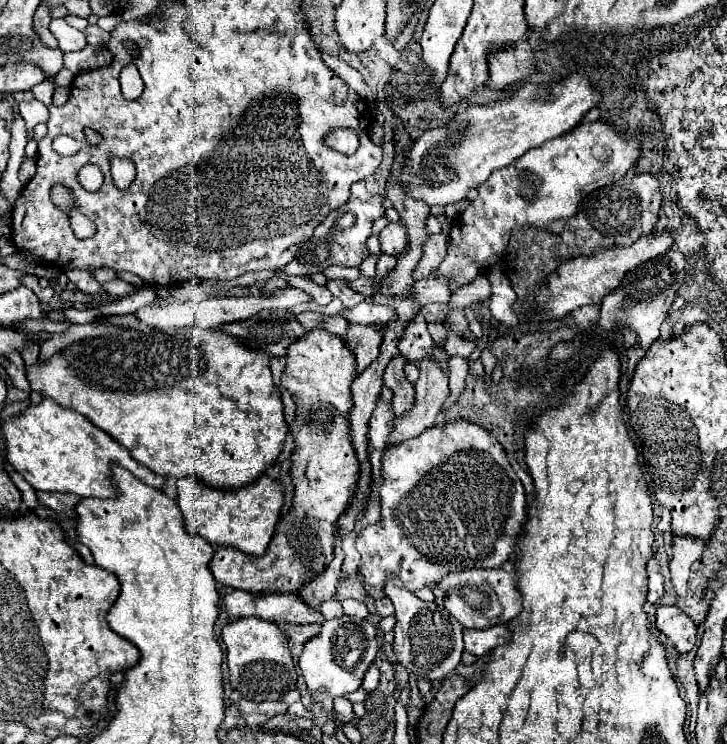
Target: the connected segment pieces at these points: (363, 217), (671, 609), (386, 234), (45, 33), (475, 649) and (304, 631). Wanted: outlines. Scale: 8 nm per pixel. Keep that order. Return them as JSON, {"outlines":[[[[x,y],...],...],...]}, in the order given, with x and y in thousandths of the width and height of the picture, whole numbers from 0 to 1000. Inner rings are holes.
{"outlines":[[[[510,262],[508,270],[494,270],[483,265],[475,276],[455,284],[450,294],[433,308],[431,319],[411,332],[409,343],[395,353],[395,359],[387,362],[392,370],[422,370],[422,367],[439,367],[450,356],[472,356],[472,359],[491,359],[505,343],[505,319],[510,316],[513,297],[530,289],[530,265]]],[[[909,813],[901,827],[901,843],[912,853],[923,859],[934,878],[945,878],[953,872],[959,856],[956,837],[928,813]]],[[[535,300],[524,313],[521,313],[521,327],[524,337],[532,343],[549,345],[557,327],[560,327],[560,308],[552,300]]],[[[56,4],[48,15],[48,42],[54,44],[54,50],[67,58],[67,63],[78,63],[78,55],[76,50],[67,44],[67,28],[70,28],[70,12],[65,4]]],[[[681,840],[681,843],[664,845],[664,848],[640,845],[637,862],[640,862],[640,875],[645,875],[651,880],[664,880],[664,878],[678,875],[689,864],[697,867],[703,862],[703,845],[700,845],[700,840]]],[[[398,840],[395,843],[395,856],[406,867],[420,867],[422,859],[436,856],[442,848],[439,840]]]]}

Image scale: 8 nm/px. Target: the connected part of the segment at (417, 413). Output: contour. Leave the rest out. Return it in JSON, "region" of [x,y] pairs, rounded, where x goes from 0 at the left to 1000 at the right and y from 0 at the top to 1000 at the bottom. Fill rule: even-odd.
{"region":[[[585,483],[585,485],[576,485],[576,493],[579,493],[579,504],[571,512],[571,544],[568,544],[568,550],[560,558],[554,558],[552,563],[543,563],[543,577],[538,582],[538,598],[546,595],[546,593],[554,593],[554,590],[579,585],[590,574],[598,574],[601,560],[607,555],[607,544],[609,544],[609,539],[618,531],[615,504],[607,499],[607,493],[601,488]]]}

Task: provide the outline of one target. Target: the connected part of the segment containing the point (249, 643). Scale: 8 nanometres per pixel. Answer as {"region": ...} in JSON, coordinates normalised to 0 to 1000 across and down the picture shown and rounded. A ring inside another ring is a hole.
{"region":[[[354,829],[323,832],[304,845],[304,859],[312,875],[315,918],[337,940],[354,945],[384,942],[392,931],[406,926],[409,905],[406,905],[403,880],[398,875],[398,862],[378,837]]]}

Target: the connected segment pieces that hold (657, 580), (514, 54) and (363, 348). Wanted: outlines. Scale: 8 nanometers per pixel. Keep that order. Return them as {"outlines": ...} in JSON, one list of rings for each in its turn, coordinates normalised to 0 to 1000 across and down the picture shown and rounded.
{"outlines":[[[[898,767],[893,770],[893,800],[890,800],[890,810],[904,810],[912,802],[912,776],[909,770]]],[[[725,55],[700,63],[697,69],[678,69],[673,82],[673,120],[695,122],[714,109],[725,109],[736,98],[736,71]]],[[[480,437],[475,461],[488,477],[491,501],[499,501],[502,493],[508,493],[510,485],[521,477],[524,456],[524,448],[519,448],[510,437]]]]}

